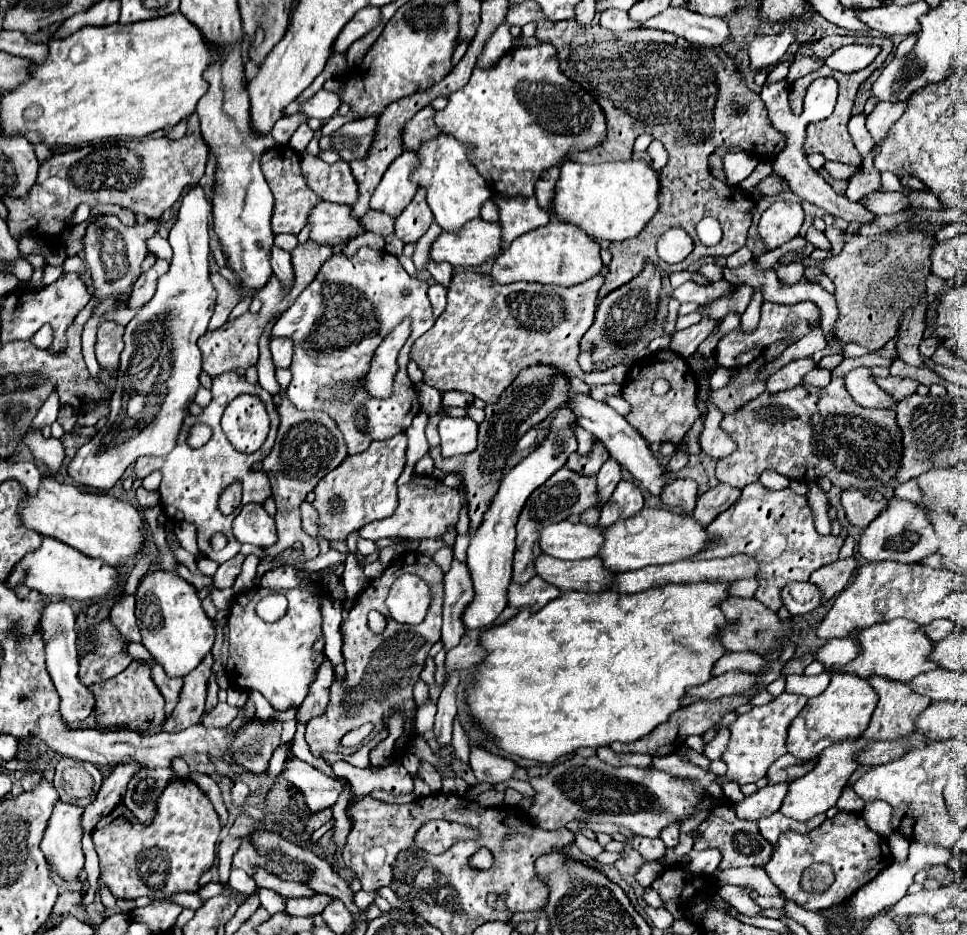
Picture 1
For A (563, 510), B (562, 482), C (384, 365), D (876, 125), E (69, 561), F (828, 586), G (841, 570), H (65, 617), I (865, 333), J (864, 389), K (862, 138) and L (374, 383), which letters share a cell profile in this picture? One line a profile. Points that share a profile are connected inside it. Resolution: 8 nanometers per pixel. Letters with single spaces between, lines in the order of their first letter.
A B
C L
D
E
F G
H
I
J
K

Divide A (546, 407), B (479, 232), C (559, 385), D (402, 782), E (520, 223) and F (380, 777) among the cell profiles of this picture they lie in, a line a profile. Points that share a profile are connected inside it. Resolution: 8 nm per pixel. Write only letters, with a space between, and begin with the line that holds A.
A C
B
D F
E

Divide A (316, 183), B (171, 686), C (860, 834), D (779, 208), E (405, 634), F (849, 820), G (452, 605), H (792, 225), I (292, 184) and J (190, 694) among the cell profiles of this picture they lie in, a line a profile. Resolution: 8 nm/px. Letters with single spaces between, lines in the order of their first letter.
A
B
C F
D H
E
G
I
J

